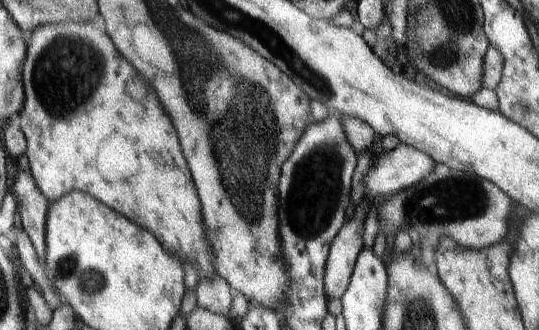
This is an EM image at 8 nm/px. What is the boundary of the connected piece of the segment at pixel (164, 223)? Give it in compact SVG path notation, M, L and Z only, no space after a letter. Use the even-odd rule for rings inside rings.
M66 21L66 23L56 23L56 25L46 25L46 27L40 27L34 31L34 39L31 39L30 44L27 48L27 57L22 73L22 83L24 84L24 105L22 111L20 111L20 129L26 137L26 157L30 163L30 175L32 179L36 181L38 189L41 191L42 195L46 197L49 203L60 199L62 195L70 193L72 190L86 189L86 193L90 193L92 197L96 197L98 201L102 201L104 205L112 207L117 213L122 213L126 215L130 221L134 221L136 225L148 229L158 242L162 245L162 248L168 254L174 254L183 265L185 262L190 261L196 265L198 269L198 275L200 280L205 280L213 276L215 271L215 266L213 263L212 252L209 251L209 246L207 245L205 239L205 231L202 230L202 215L201 215L201 204L198 201L198 195L196 195L196 189L194 189L194 183L192 183L192 177L190 177L190 171L186 167L186 161L182 157L182 151L180 151L180 145L178 145L178 139L176 139L176 131L170 123L170 119L166 117L166 113L162 111L154 91L146 91L146 97L144 101L134 101L128 93L126 93L126 85L130 79L138 79L138 71L130 65L129 61L126 61L126 58L122 57L119 51L116 51L116 46L112 43L112 40L108 37L107 33L104 31L103 26L100 23L96 23L96 27L88 25L88 23L72 23L72 21ZM100 143L128 143L128 171L124 171L124 179L116 181L116 183L110 183L106 181L96 163L98 163L98 151L100 151Z

